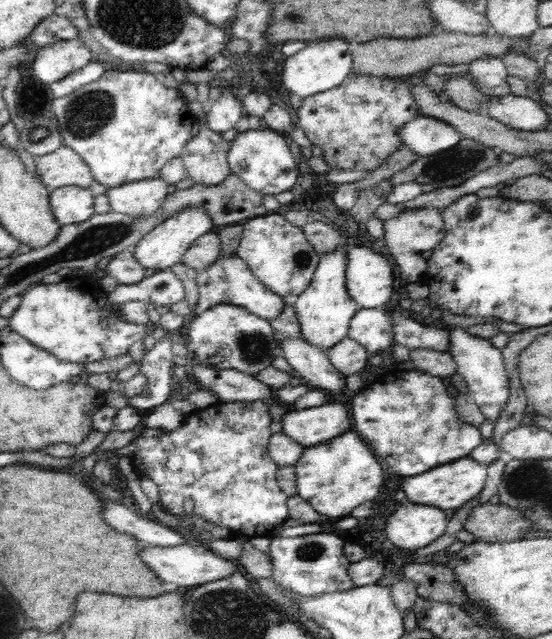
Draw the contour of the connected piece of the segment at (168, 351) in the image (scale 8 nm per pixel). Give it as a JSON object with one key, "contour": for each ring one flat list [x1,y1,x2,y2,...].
{"contour":[[167,332,166,336,156,342,139,362,140,372,148,383,138,395,127,398,127,403,143,414,173,398,173,371,176,365,172,362,174,357,172,346,179,337,180,333]]}

